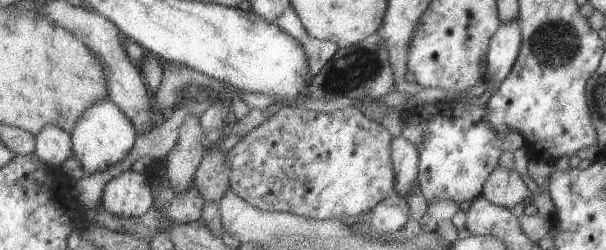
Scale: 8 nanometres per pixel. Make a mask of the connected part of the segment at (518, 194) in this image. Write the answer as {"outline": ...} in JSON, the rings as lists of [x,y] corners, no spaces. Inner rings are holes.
{"outline":[[[497,166],[496,170],[488,176],[482,196],[500,208],[514,208],[518,202],[528,198],[532,192],[524,183],[522,175],[514,170],[508,170],[504,166]]]}

